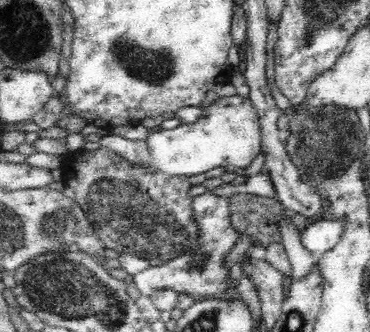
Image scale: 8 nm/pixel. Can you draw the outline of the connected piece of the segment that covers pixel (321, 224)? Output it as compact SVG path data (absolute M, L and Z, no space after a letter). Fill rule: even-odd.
M324 217L322 220L312 221L301 234L301 243L313 255L322 255L334 248L342 236L342 222Z

